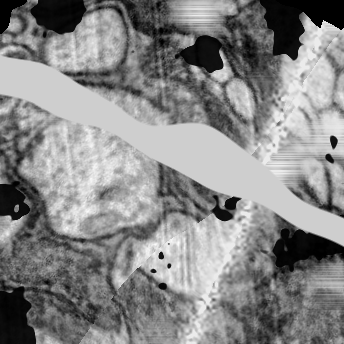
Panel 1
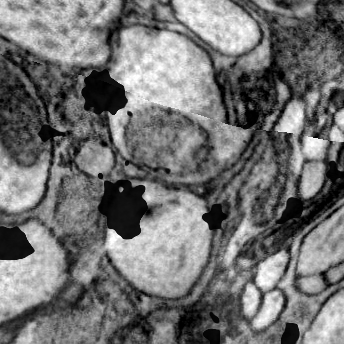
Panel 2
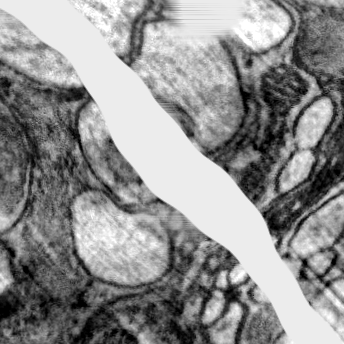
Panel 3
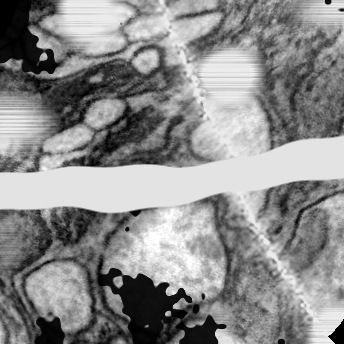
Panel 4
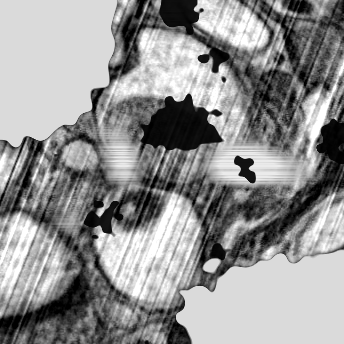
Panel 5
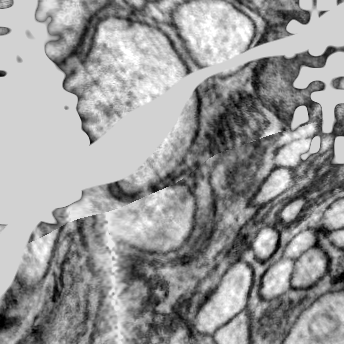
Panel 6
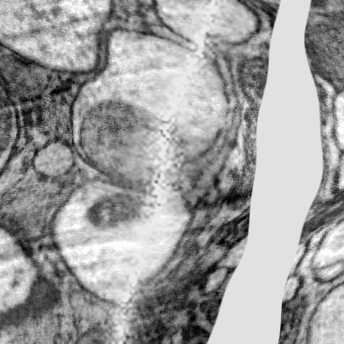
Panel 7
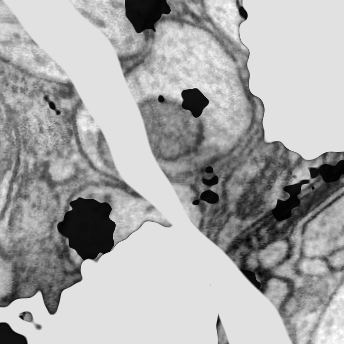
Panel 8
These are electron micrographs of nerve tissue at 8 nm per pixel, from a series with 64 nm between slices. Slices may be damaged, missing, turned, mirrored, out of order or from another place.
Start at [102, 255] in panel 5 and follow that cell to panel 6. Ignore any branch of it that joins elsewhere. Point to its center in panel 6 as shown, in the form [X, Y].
[154, 218]

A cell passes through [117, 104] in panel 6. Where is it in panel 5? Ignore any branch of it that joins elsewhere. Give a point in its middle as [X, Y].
[172, 66]

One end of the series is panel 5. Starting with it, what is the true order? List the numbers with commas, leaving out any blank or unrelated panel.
5, 7, 2, 8, 3, 1, 4, 6

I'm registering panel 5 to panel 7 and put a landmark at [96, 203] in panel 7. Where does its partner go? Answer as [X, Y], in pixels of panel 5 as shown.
[125, 201]

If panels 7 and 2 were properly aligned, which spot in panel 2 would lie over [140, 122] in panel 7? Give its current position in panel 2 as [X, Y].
[185, 123]

